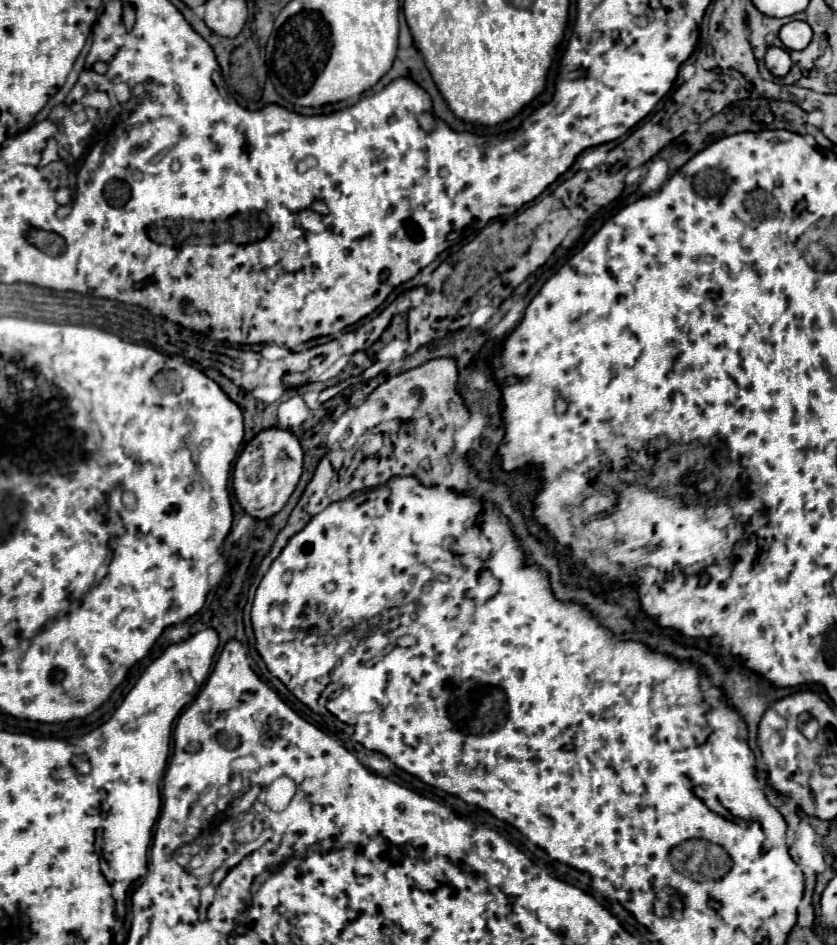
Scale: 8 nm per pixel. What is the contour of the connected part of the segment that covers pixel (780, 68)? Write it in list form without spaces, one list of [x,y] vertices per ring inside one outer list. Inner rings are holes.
[[[769,47],[765,53],[765,65],[767,69],[775,75],[775,77],[783,77],[787,75],[787,71],[791,69],[791,57],[787,49],[781,47]]]

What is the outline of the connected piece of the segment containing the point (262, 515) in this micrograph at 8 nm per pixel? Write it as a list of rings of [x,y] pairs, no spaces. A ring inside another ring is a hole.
[[[279,427],[265,429],[257,433],[239,455],[235,469],[233,469],[233,491],[239,505],[255,519],[269,519],[279,513],[291,493],[295,491],[303,467],[303,449],[299,439]]]

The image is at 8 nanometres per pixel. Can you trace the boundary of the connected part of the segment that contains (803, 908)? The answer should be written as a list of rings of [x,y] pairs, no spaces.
[[[807,893],[801,899],[801,905],[799,905],[799,921],[797,921],[797,925],[813,925],[813,921],[815,921],[815,909],[813,909],[813,903],[811,903],[811,895]]]

